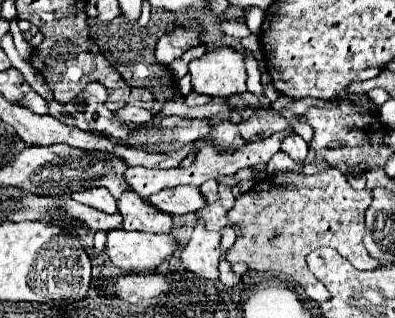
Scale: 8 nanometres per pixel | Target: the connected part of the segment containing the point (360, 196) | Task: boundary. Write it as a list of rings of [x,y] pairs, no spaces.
[[[335,168],[315,176],[297,172],[269,176],[236,198],[227,214],[235,226],[245,230],[245,234],[239,236],[235,246],[229,250],[227,262],[245,262],[257,272],[283,272],[293,278],[309,298],[323,302],[329,298],[329,292],[321,282],[315,282],[305,264],[305,256],[315,248],[337,248],[339,254],[358,270],[373,270],[379,266],[363,246],[365,210],[369,208],[371,198],[373,194],[367,188],[351,188],[345,174]]]

